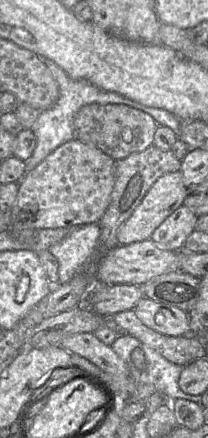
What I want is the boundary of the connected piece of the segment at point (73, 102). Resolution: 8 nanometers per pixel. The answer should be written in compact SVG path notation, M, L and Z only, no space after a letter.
M40 57L41 61L47 66L53 78L56 80L59 87L59 98L54 106L40 113L33 127L31 128L36 137L36 147L32 156L25 161L26 173L33 170L39 165L50 153L62 144L74 139L73 121L77 112L89 104L123 104L131 108L140 110L149 114L158 126L167 126L172 129L177 135L180 131L181 121L171 113L159 109L142 105L136 101L128 99L115 92L101 90L85 80L75 80L70 78L64 70L48 58Z

